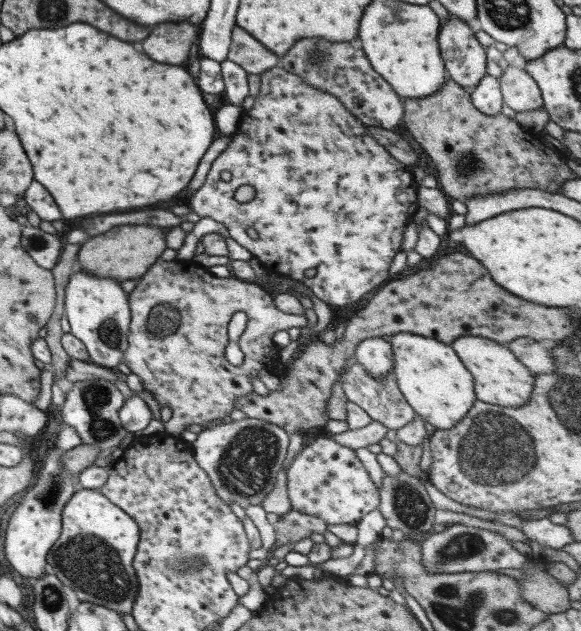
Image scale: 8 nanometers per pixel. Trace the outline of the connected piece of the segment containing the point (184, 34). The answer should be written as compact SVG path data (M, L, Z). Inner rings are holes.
M158 23L158 27L152 27L150 35L142 41L142 49L158 63L180 65L186 60L190 45L198 34L199 27L192 27L190 23Z

